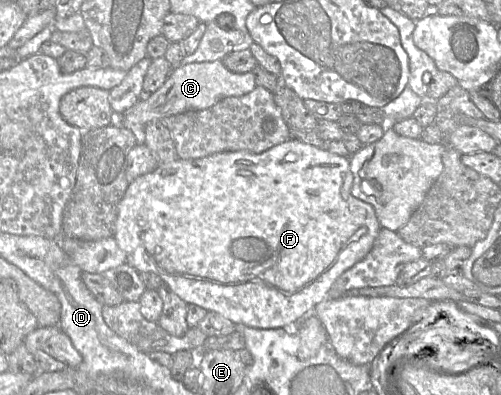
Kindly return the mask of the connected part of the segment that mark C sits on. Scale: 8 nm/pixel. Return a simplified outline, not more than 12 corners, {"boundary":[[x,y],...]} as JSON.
{"boundary":[[222,60],[174,66],[116,123],[127,128],[209,108],[255,87]]}

